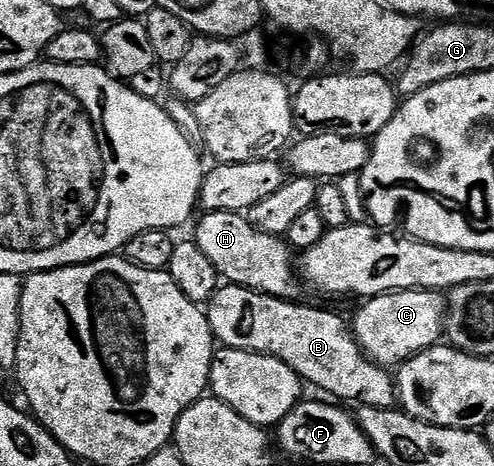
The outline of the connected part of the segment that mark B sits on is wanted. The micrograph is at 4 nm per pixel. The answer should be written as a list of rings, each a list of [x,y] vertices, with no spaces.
[[[223,285],[209,300],[207,314],[209,328],[218,344],[234,351],[273,355],[306,384],[314,383],[319,390],[334,395],[329,396],[334,400],[357,407],[393,407],[397,403],[394,376],[366,357],[350,324],[346,320],[344,323],[333,311],[304,307],[301,301],[277,299],[249,287]]]

